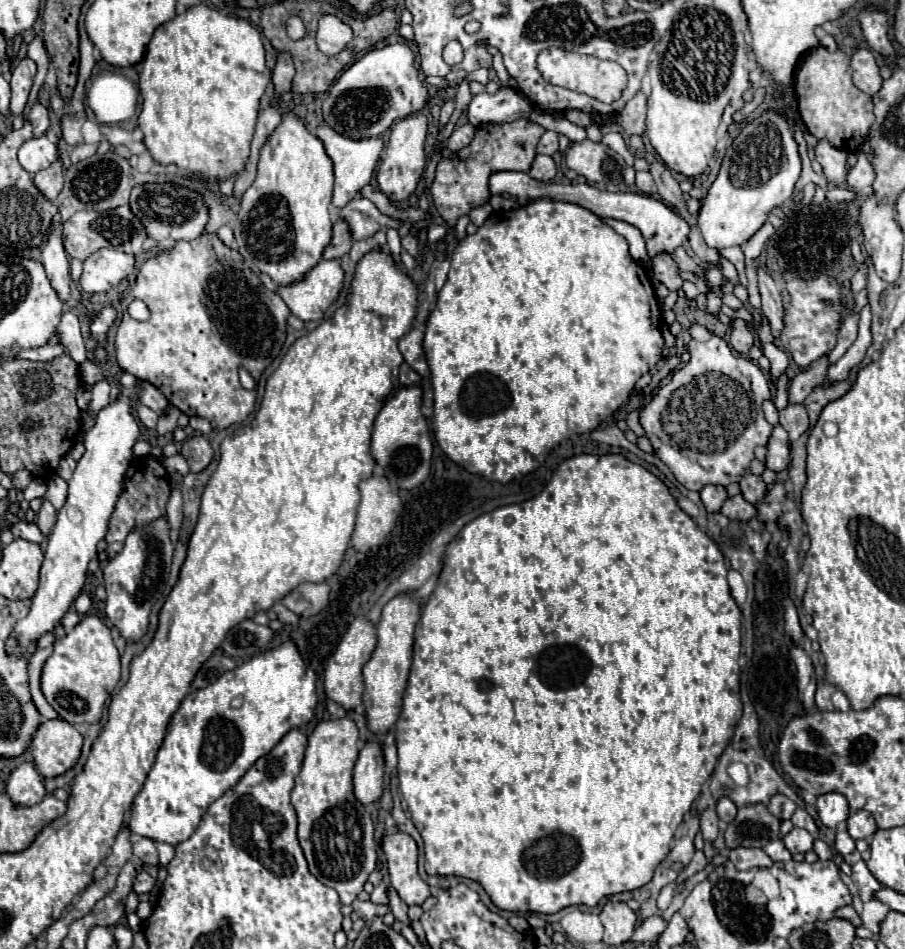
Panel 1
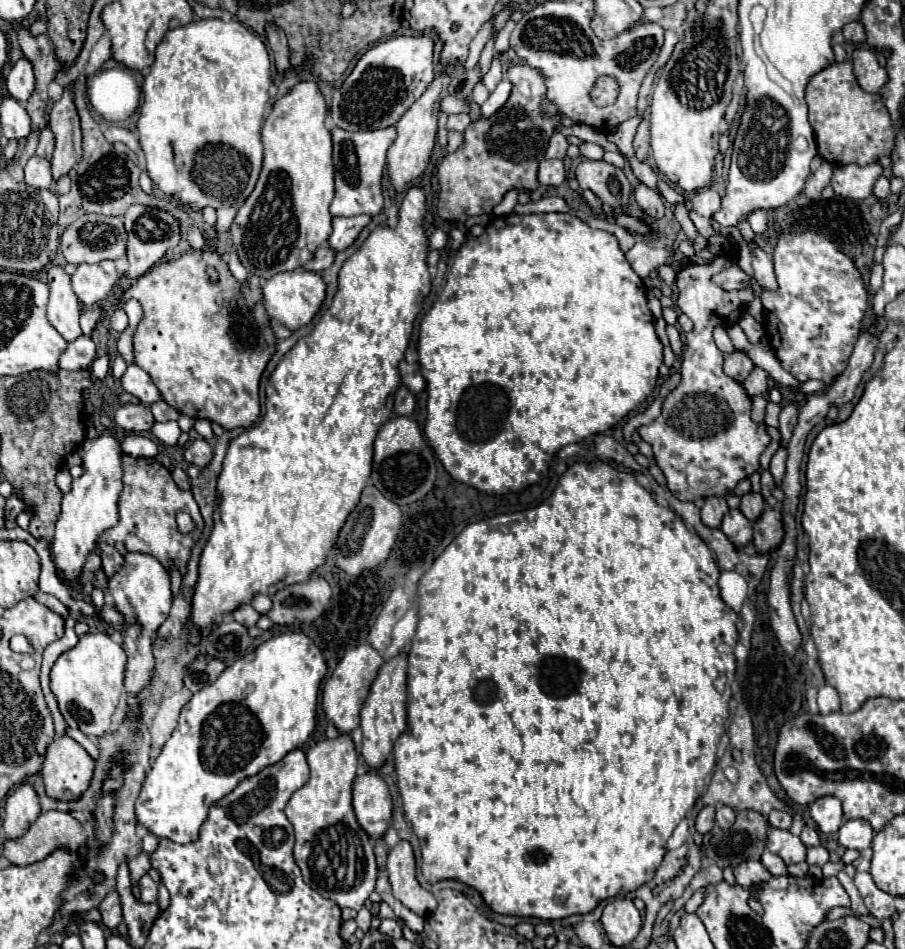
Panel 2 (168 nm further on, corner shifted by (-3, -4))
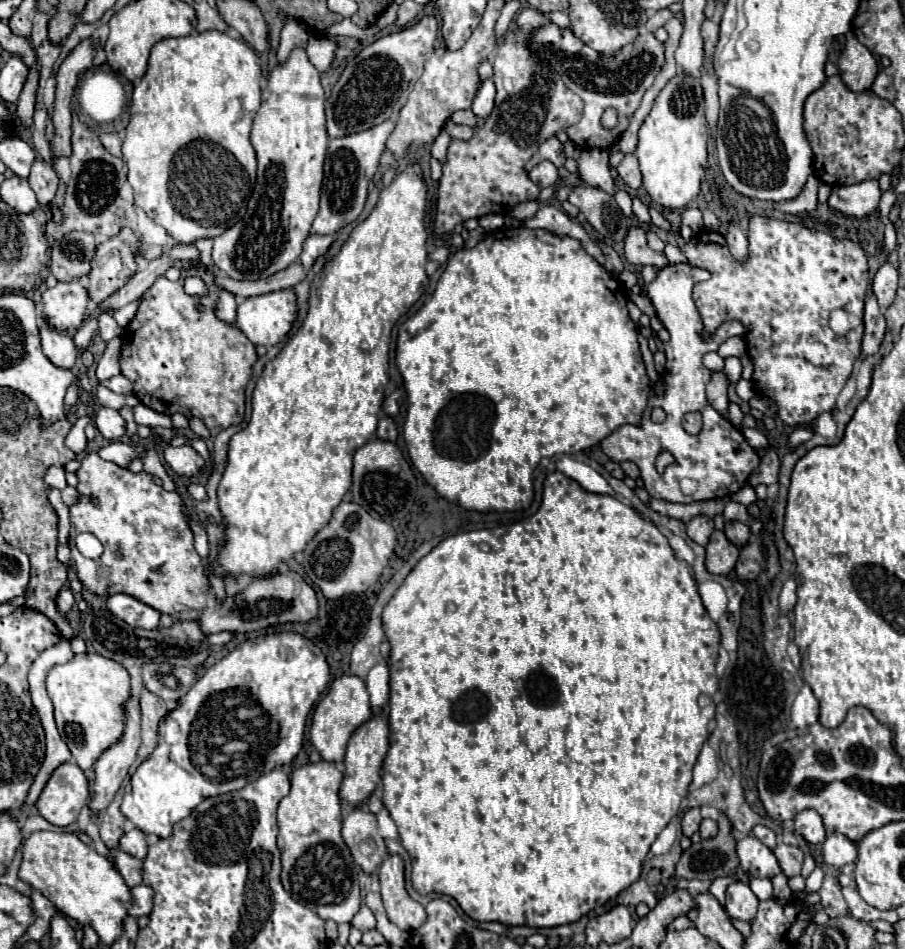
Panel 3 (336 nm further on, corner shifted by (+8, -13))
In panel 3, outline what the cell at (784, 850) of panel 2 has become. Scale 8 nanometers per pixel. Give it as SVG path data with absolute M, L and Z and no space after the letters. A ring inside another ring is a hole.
M752 835L738 839L736 853L738 853L740 869L744 873L748 873L750 877L764 879L764 877L772 877L772 875L780 873L780 867L778 867L774 853Z

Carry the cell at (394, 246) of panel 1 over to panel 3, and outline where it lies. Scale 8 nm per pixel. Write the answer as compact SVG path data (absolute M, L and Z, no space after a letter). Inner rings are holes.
M384 121L382 125L374 125L374 129L366 129L362 133L346 135L340 139L330 139L328 157L324 163L324 183L320 193L320 209L312 223L312 235L334 235L340 227L358 219L364 209L368 183L378 169L378 161L382 151L386 149L386 139L394 129L394 121Z

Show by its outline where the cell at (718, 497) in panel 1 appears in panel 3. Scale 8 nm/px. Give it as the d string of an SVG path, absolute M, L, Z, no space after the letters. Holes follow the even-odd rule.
M698 515L698 517L694 517L694 519L686 525L688 537L690 537L692 541L696 541L698 545L704 545L704 547L708 545L708 539L710 539L712 531L714 531L714 523L712 523L712 519L706 517L706 515Z

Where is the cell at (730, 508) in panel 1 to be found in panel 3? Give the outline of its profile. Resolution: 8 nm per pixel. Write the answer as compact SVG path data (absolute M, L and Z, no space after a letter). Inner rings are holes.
M714 531L706 545L706 571L712 575L730 575L738 561L738 547L734 547L722 531Z

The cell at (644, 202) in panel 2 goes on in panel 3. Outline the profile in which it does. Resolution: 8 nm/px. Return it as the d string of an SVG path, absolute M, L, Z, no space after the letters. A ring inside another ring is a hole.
M630 227L626 241L624 241L624 257L628 263L632 265L654 265L658 269L662 269L664 265L668 265L668 259L664 253L652 251L646 243L646 229L642 227Z

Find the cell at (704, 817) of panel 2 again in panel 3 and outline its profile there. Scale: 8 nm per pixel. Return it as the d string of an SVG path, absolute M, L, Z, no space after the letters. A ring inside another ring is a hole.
M700 807L688 809L688 811L686 811L686 815L682 817L682 833L684 833L684 835L688 835L688 837L692 837L692 833L696 833L696 831L698 831L700 821L702 821L702 817L700 817Z

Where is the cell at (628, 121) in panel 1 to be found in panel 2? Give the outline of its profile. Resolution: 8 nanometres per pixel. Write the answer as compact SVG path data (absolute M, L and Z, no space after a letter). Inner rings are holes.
M649 118L641 120L637 134L635 134L635 140L633 140L633 148L635 148L635 154L639 160L647 160L647 154L649 154Z

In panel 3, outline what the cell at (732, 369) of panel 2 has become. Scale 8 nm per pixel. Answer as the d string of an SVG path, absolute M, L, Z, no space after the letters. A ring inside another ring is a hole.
M722 371L712 373L710 383L706 385L706 399L710 401L710 405L714 405L714 409L718 409L718 413L722 413L722 417L728 417L728 379Z

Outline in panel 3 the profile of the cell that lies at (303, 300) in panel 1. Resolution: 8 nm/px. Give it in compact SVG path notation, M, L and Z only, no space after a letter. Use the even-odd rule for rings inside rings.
M284 289L284 291L274 291L274 293L266 293L266 295L258 295L258 297L248 297L242 303L238 303L236 309L236 327L254 343L254 345L276 345L280 343L288 331L292 329L292 323L296 319L296 293L292 289Z

